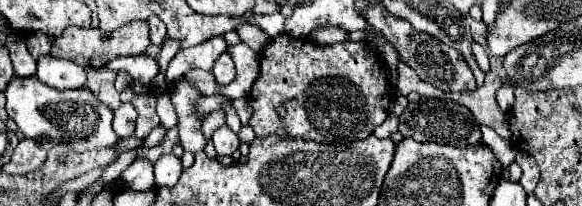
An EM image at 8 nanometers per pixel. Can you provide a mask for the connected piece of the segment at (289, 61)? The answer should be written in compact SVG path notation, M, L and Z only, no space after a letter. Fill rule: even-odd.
M279 34L261 52L261 70L257 82L251 88L249 104L253 116L249 126L255 136L295 136L313 140L319 144L351 144L365 140L373 134L377 126L389 116L389 106L393 102L391 84L387 80L387 68L381 64L375 50L365 42L341 42L341 44L317 44L311 38L293 38L289 34Z

